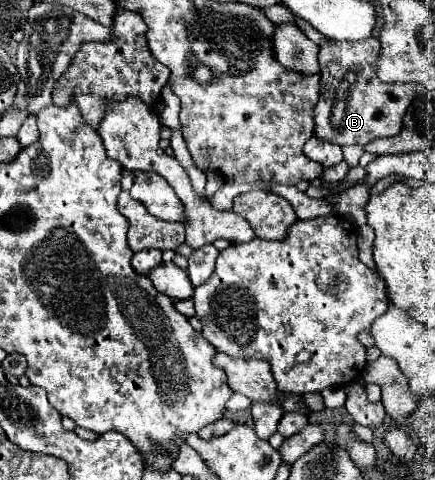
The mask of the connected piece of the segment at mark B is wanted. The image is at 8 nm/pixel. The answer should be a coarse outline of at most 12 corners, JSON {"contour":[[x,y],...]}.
{"contour":[[379,40],[321,44],[315,134],[395,136],[415,98],[375,74]]}

